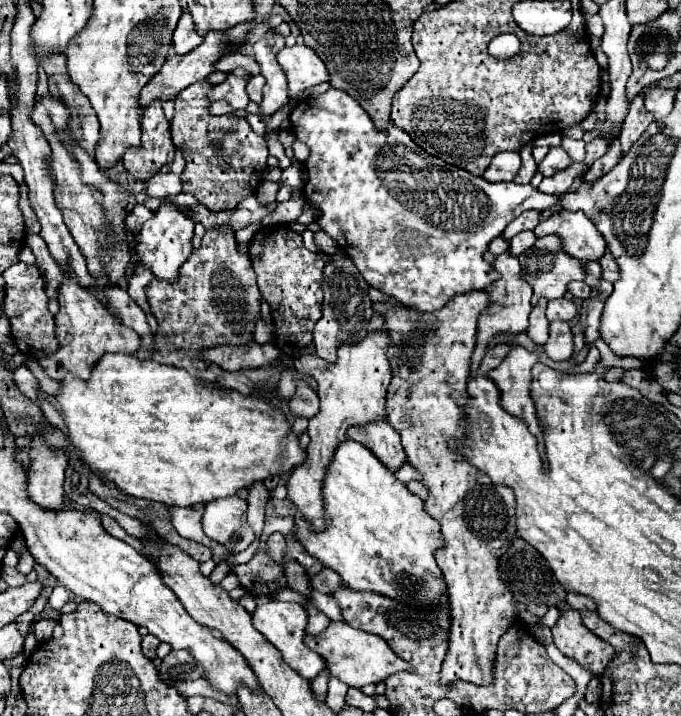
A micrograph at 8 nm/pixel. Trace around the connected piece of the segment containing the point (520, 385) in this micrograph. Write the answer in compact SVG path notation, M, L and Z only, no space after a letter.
M510 352L502 364L488 372L488 376L498 384L502 394L502 406L506 412L522 418L530 432L538 438L538 448L542 452L544 438L542 428L536 420L534 402L530 400L530 368L538 362L534 352Z

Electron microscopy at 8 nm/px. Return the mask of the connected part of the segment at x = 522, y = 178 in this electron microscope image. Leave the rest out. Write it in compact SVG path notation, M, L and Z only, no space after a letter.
M526 144L526 148L520 148L520 156L522 156L522 166L520 166L520 172L516 174L514 182L528 184L536 172L536 162L532 158L532 144Z

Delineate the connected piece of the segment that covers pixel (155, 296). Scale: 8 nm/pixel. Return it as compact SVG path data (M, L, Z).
M228 226L206 230L202 246L192 250L182 264L178 280L164 282L152 276L146 286L146 298L150 312L158 320L156 352L152 358L184 368L204 382L216 382L224 370L218 364L204 362L202 352L220 344L246 344L254 336L254 322L260 314L260 290L252 262L236 252L234 230Z

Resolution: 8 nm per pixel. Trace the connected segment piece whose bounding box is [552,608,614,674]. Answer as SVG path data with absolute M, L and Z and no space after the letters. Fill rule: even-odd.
M572 608L560 614L558 622L552 626L552 636L554 636L554 644L564 656L574 658L576 662L594 670L596 674L602 674L606 664L614 656L610 644L594 636L582 624L582 614Z

